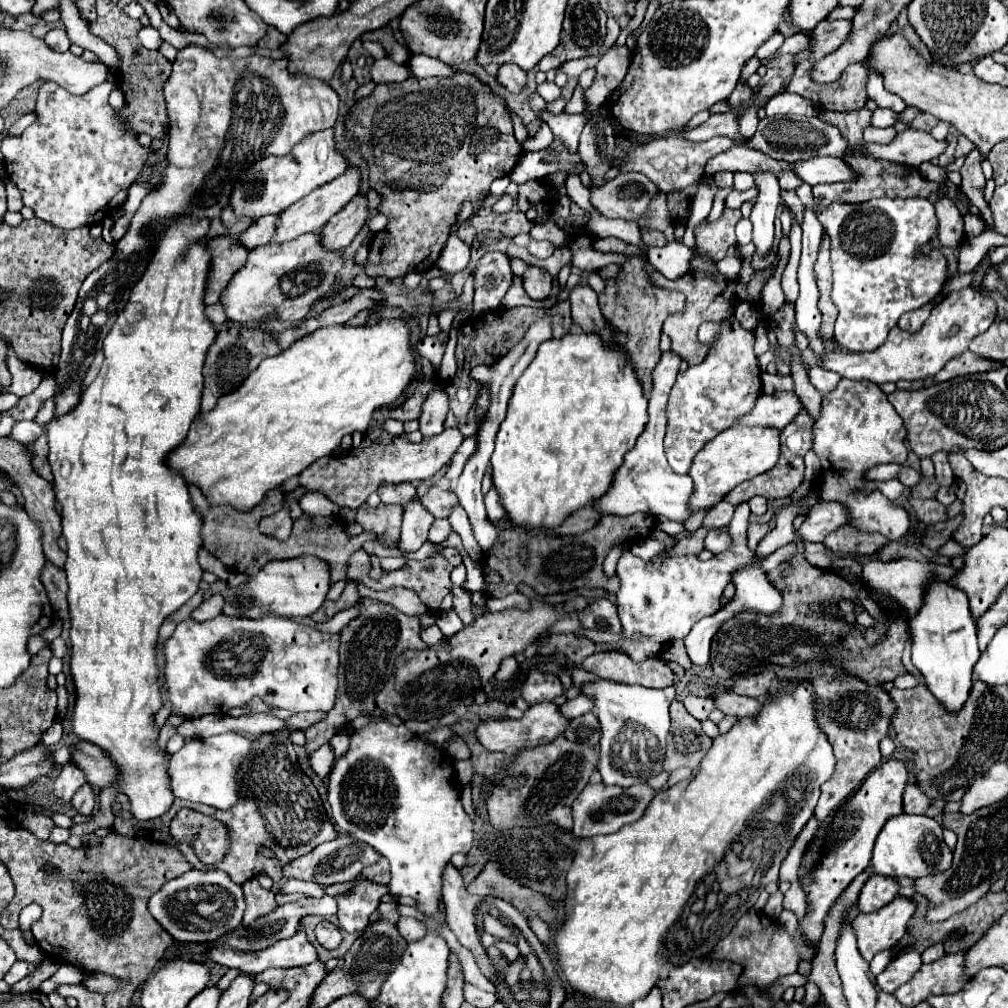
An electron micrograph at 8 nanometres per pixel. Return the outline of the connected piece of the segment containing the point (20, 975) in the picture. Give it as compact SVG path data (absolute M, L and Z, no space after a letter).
M16 961L16 963L10 967L10 971L4 975L4 981L6 981L8 985L14 985L16 981L24 979L24 977L30 975L32 971L36 971L36 965L26 963L26 961Z

